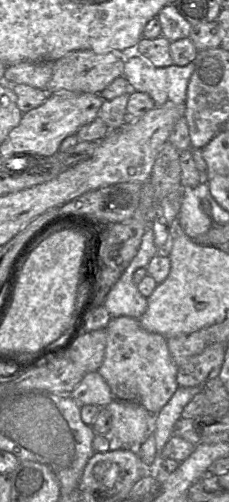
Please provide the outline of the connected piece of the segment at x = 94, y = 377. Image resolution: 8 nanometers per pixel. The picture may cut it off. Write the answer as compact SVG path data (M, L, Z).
M98 371L85 374L81 382L69 393L69 396L80 406L97 405L105 407L115 399L109 385Z

